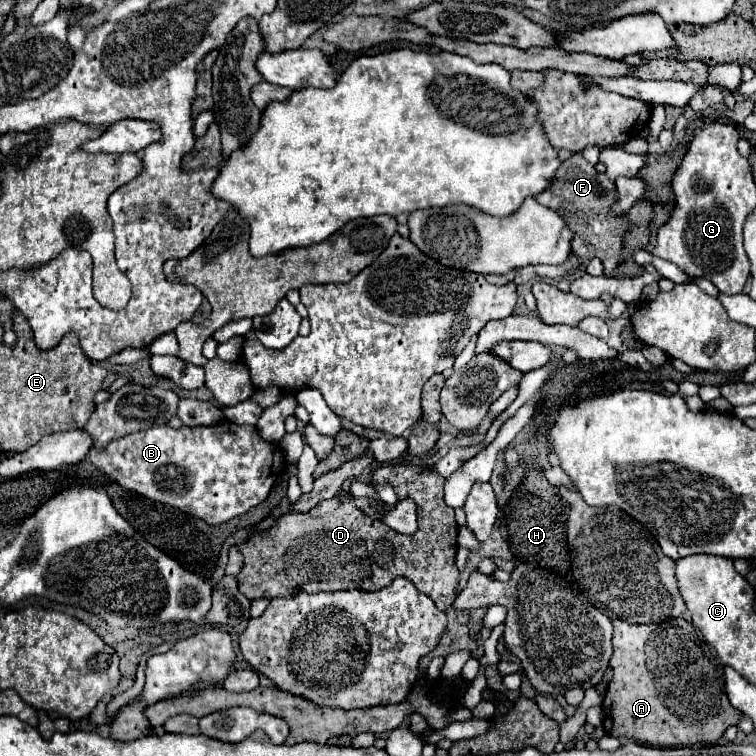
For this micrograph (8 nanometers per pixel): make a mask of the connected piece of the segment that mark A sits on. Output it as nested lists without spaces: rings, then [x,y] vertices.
[[[670,619],[666,623],[652,623],[652,625],[630,625],[626,621],[614,621],[614,637],[612,637],[612,645],[614,645],[614,655],[610,659],[610,667],[614,669],[614,677],[608,685],[608,691],[604,695],[604,703],[602,703],[602,713],[604,713],[604,731],[618,737],[618,739],[634,739],[636,743],[644,743],[644,745],[658,745],[658,747],[680,747],[680,745],[700,745],[700,743],[716,743],[724,731],[730,725],[738,725],[738,721],[742,719],[742,713],[736,711],[728,697],[726,697],[726,689],[724,689],[724,665],[718,659],[716,651],[698,635],[696,627],[692,623],[688,623],[686,619]]]

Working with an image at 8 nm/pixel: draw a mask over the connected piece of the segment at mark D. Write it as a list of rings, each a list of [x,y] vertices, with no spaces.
[[[400,463],[394,467],[382,467],[374,471],[372,475],[372,485],[380,483],[392,483],[398,491],[400,499],[412,497],[418,505],[418,531],[410,537],[396,533],[390,529],[386,523],[376,521],[368,517],[364,511],[354,507],[354,501],[350,493],[342,493],[342,505],[328,515],[322,517],[312,517],[310,513],[300,513],[292,511],[276,521],[276,525],[268,531],[254,531],[248,535],[244,543],[238,545],[238,551],[244,555],[244,567],[236,575],[240,591],[252,601],[252,599],[274,599],[274,597],[286,597],[294,595],[298,591],[306,593],[318,593],[318,591],[338,591],[338,589],[360,589],[360,591],[370,591],[370,589],[382,589],[390,585],[392,579],[396,577],[408,577],[414,587],[420,593],[426,593],[428,597],[434,599],[436,607],[440,611],[446,611],[454,599],[456,599],[456,585],[460,579],[460,573],[454,565],[456,557],[456,535],[458,535],[458,525],[454,521],[454,509],[444,503],[444,477],[438,473],[430,473],[426,467],[418,463]]]

